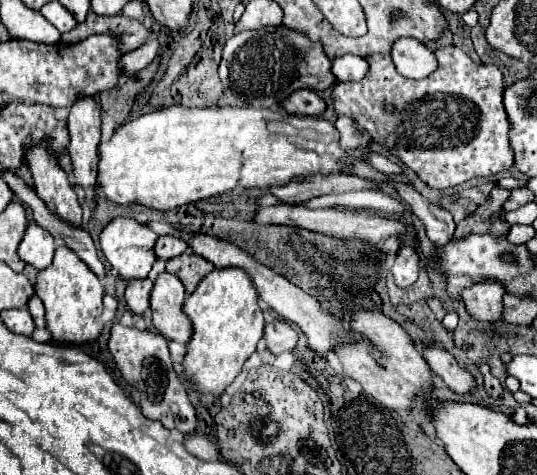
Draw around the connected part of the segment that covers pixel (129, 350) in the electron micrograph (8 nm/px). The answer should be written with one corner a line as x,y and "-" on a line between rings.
114,324
108,348
110,348
124,380
140,392
140,410
146,418
160,420
166,428
170,428
170,424
176,424
174,428
180,430
182,434
190,434
196,428
196,416
194,416
194,408
188,400
186,386
172,368
170,352
168,352
166,340
162,336
152,334
148,330
140,332
136,328

